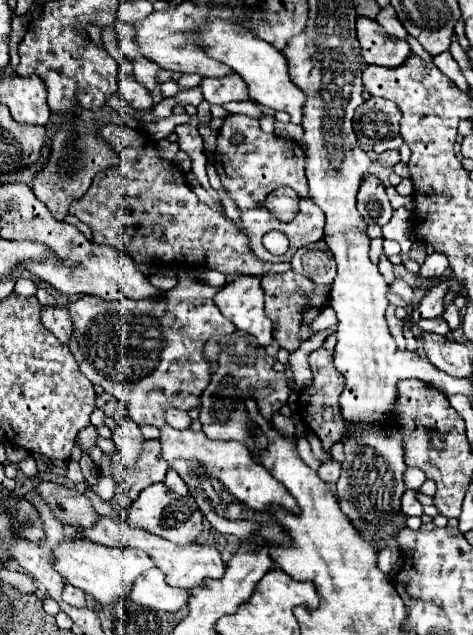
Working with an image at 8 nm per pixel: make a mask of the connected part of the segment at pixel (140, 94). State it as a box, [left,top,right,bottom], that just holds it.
[117,77,153,111]

